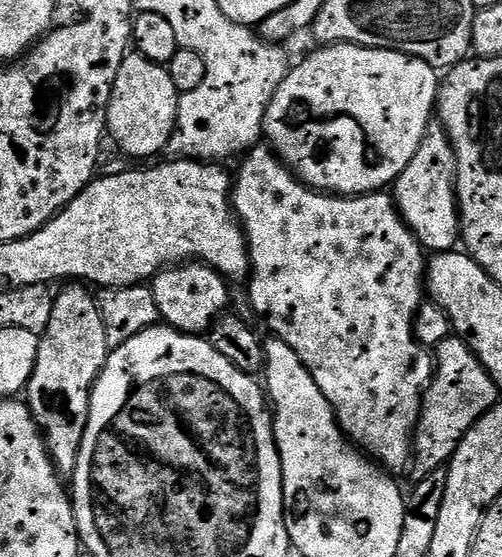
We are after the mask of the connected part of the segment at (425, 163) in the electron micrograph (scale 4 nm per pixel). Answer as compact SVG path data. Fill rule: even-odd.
M432 120L428 125L414 159L406 163L406 171L398 175L394 182L396 209L416 236L420 245L429 254L453 252L461 244L460 207L456 199L456 153L448 130L439 120Z

